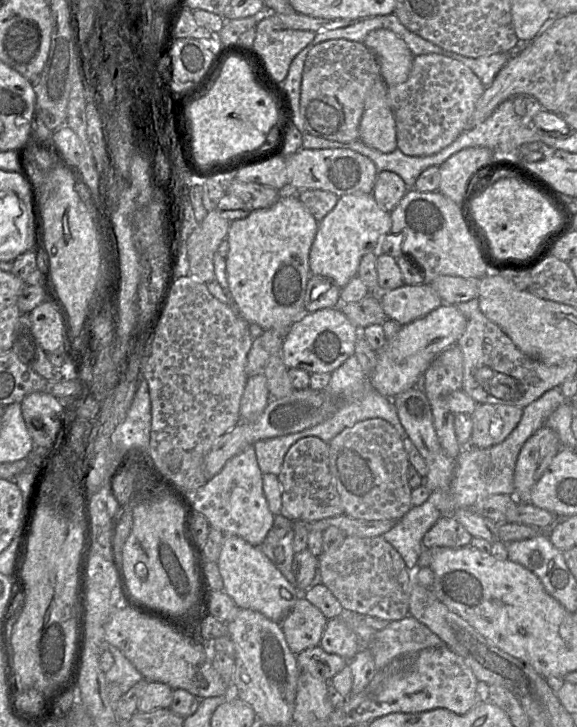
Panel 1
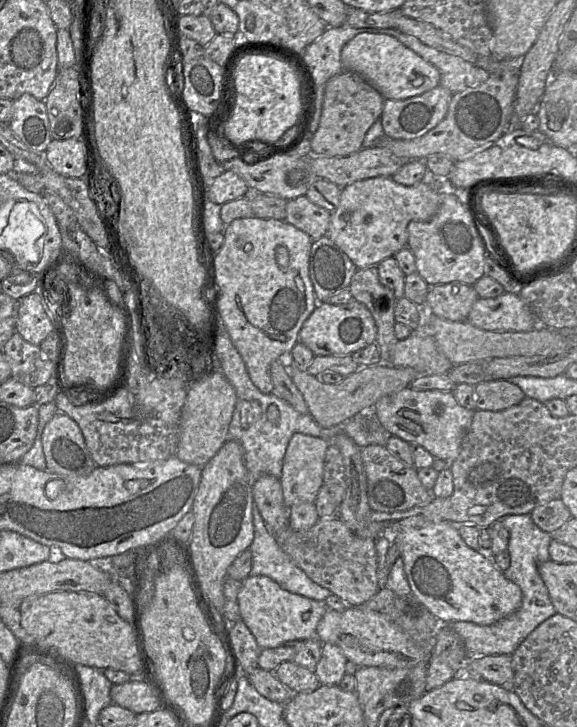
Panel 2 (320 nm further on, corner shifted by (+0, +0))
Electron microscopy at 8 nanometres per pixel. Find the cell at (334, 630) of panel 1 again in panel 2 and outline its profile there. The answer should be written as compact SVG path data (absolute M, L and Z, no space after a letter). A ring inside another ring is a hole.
M329 642L323 643L321 658L315 669L319 683L338 685L346 674L347 661L348 659L337 645Z

